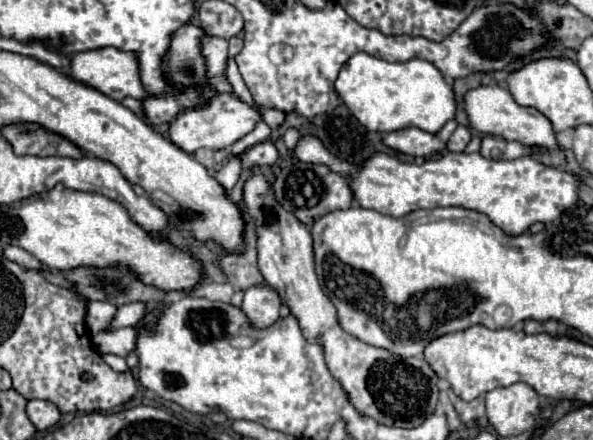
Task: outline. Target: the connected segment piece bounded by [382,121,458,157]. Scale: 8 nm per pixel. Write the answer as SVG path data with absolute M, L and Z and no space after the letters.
M448 121L438 133L426 133L416 127L410 127L410 129L392 131L382 141L394 151L400 151L412 157L430 157L432 153L446 149L448 137L456 127L458 127L456 121Z

